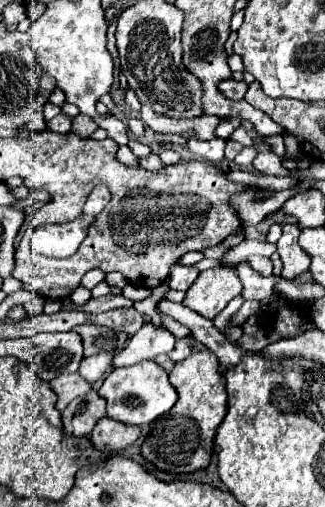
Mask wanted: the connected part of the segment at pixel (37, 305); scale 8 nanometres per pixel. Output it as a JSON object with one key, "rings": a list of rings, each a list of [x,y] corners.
{"rings":[[[34,297],[32,301],[28,301],[28,303],[24,305],[26,315],[28,315],[28,317],[38,317],[38,315],[42,313],[42,309],[44,309],[44,303],[46,303],[44,297]]]}

